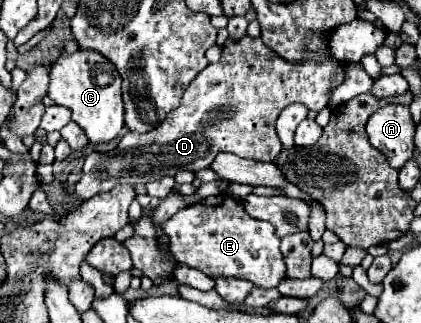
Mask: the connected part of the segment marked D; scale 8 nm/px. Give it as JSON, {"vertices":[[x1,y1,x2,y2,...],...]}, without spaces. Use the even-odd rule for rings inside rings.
{"vertices":[[242,37,238,41,228,39,222,47,222,57,218,63,208,65,184,91,182,103,178,109,170,111,162,125,152,129,150,133,126,133,120,139,116,151,110,153,90,153,84,161,82,179,76,183,76,195,80,199,90,199,92,195,114,189,116,185,138,185,158,181,166,175,176,175,178,171,200,171,212,165,212,159,218,153,234,153,242,159,256,161,274,161,280,155,280,139,276,135,276,119,280,111,292,103,302,103,308,109,320,113,326,107,332,75,336,73,338,61,316,55,316,61,304,61,292,65,278,57,270,47,266,47,260,39]]}

